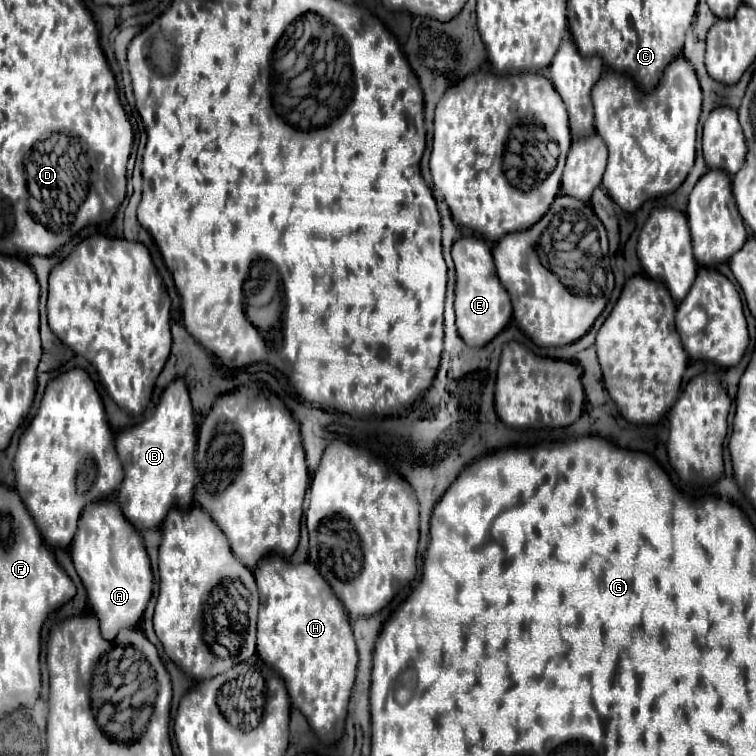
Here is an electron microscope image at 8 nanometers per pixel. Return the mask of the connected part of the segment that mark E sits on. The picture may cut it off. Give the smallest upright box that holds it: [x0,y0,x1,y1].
[453,236,511,348]

